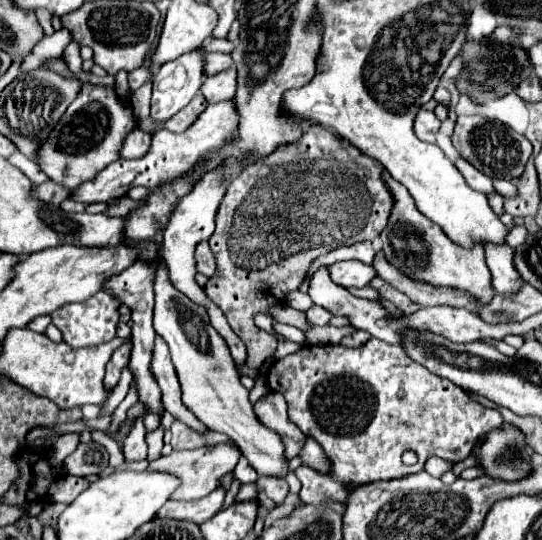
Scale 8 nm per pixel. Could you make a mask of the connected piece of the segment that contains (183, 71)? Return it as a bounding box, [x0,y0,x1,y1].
[151,49,205,133]

